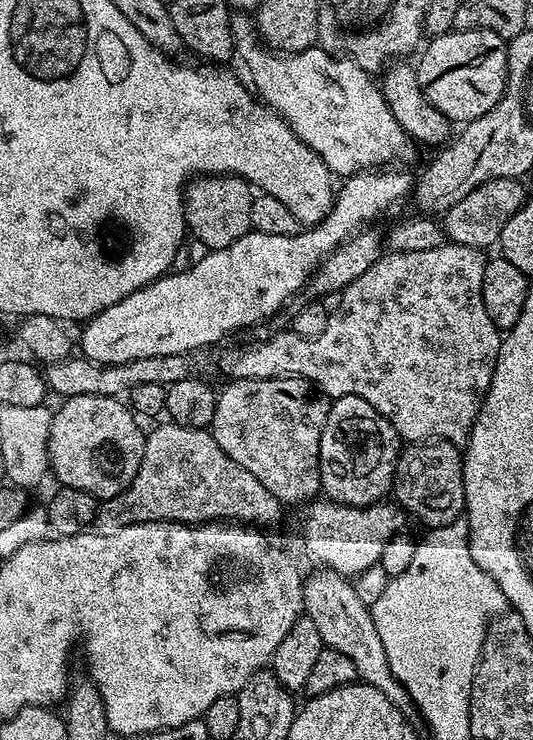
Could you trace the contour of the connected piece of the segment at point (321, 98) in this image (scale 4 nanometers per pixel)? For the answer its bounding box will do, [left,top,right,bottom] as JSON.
[232,14,418,178]

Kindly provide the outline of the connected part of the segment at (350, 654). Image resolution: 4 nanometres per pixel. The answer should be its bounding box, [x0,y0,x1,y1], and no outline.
[304,570,417,717]

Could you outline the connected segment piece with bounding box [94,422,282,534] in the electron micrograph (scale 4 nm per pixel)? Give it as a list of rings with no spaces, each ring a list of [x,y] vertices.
[[[163,423],[145,435],[142,462],[130,486],[97,507],[95,532],[114,534],[114,530],[126,526],[159,520],[177,524],[239,522],[244,526],[265,526],[279,518],[282,502],[250,470],[242,470],[234,458],[227,456],[211,431]]]

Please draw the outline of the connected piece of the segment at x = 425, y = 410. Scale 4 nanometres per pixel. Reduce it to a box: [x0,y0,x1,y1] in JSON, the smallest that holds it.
[216,242,502,446]

